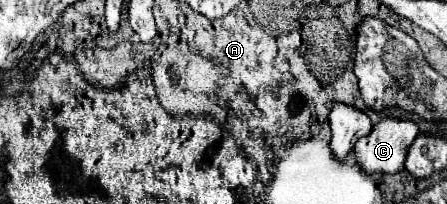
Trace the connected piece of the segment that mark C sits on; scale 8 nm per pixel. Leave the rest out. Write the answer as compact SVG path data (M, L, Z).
M381 120L369 136L355 144L355 162L363 166L367 174L395 174L403 170L407 150L417 134L419 128L409 120Z

